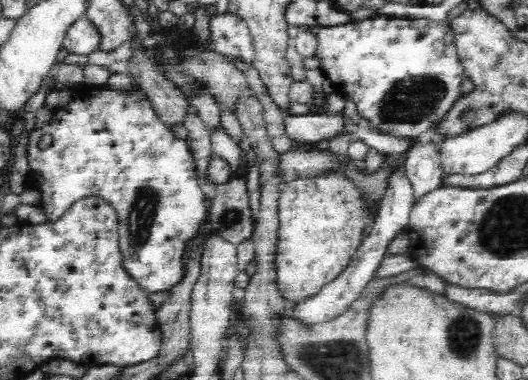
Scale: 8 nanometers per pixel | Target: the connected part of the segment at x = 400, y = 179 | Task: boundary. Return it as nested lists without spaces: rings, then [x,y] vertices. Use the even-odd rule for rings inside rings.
[[[397,167],[397,171],[388,179],[387,189],[378,206],[373,229],[366,238],[362,238],[359,249],[347,267],[335,279],[324,285],[317,292],[317,295],[301,301],[297,306],[290,306],[293,309],[293,314],[307,323],[324,322],[343,313],[356,299],[359,299],[365,286],[377,275],[375,271],[379,269],[383,255],[386,255],[387,245],[395,239],[397,234],[408,231],[413,205],[412,183],[406,176],[404,168]]]

